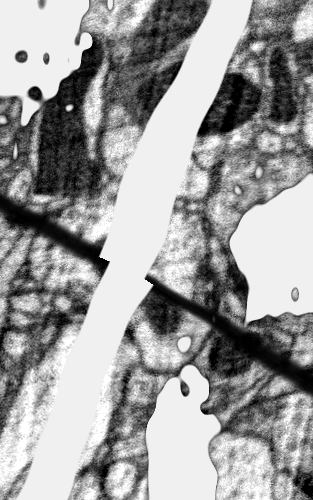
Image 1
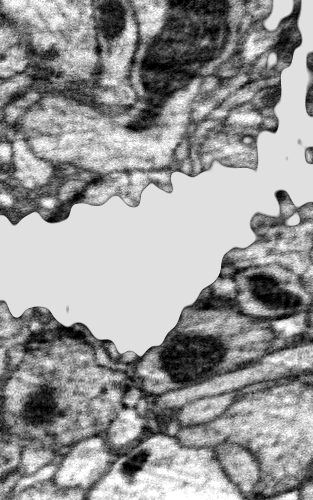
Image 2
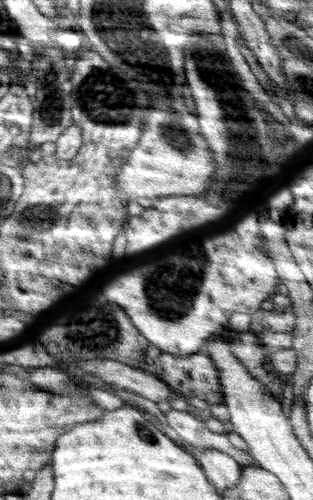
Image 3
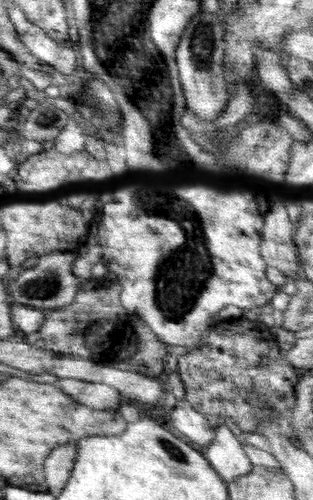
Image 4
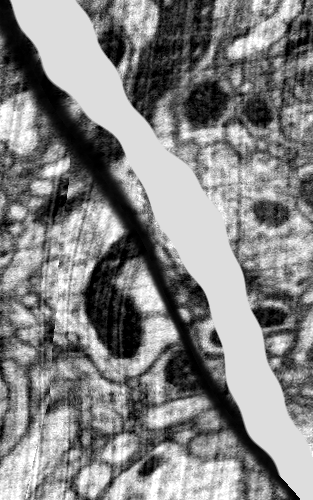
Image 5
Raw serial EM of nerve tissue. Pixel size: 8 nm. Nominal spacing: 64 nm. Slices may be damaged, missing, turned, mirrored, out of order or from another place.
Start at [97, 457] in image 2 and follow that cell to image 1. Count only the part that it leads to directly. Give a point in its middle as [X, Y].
[119, 479]

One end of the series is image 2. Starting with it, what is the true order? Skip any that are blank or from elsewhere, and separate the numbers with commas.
2, 4, 5, 3, 1

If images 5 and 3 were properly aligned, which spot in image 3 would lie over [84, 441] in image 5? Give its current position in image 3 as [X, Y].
[228, 426]

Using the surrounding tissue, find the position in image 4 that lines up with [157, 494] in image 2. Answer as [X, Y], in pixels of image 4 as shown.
[153, 486]

